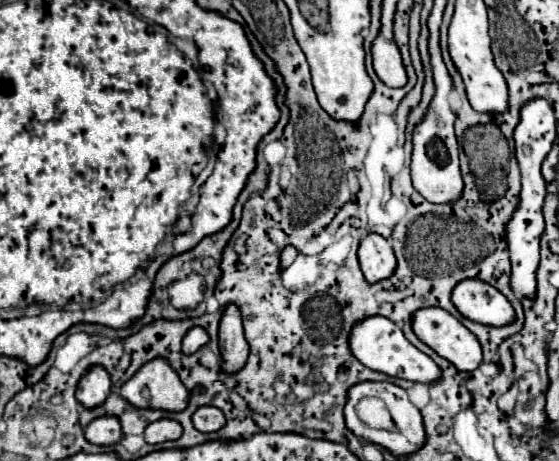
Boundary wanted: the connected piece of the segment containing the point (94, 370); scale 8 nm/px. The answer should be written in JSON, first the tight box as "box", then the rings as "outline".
{"box":[77,366,111,408],"outline":[[[91,366],[91,370],[87,370],[87,374],[83,374],[83,378],[79,380],[77,400],[83,406],[93,408],[103,404],[109,392],[111,392],[111,378],[107,370],[103,370],[103,366]]]}

